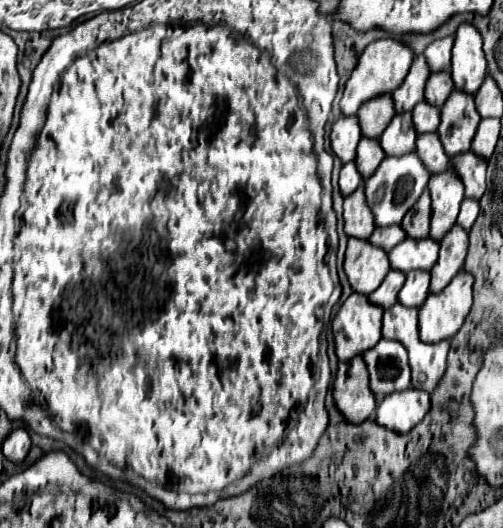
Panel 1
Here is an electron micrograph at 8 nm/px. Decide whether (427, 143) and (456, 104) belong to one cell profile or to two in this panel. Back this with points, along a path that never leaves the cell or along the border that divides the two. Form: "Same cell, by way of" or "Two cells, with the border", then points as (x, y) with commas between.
Two cells, with the border (437, 132), (439, 134), (441, 143), (443, 144), (444, 152), (447, 152), (447, 155), (451, 159)

